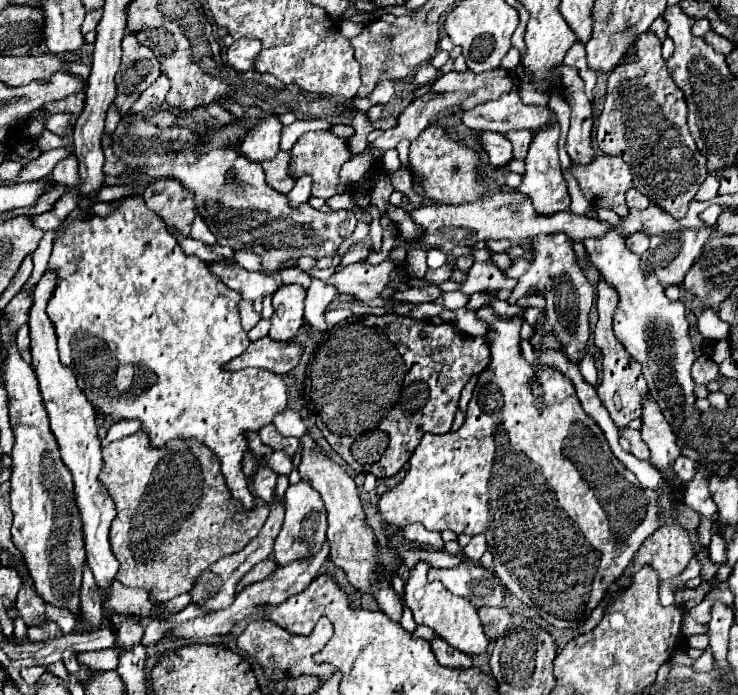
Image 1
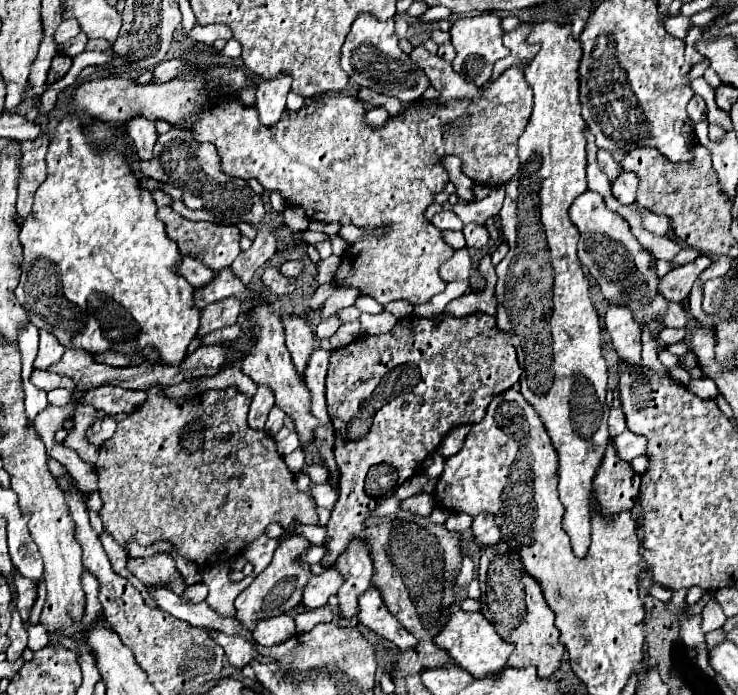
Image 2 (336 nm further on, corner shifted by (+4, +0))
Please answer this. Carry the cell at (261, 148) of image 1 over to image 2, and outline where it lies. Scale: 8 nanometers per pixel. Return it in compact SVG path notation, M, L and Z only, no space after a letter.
M282 75L280 79L262 81L256 89L256 109L262 125L276 125L286 111L286 95L290 91L292 79Z

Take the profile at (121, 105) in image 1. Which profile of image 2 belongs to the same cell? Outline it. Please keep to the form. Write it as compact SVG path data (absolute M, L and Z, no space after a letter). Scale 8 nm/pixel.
M170 59L170 61L162 61L156 69L154 69L154 79L152 83L164 83L174 79L178 73L186 71L186 63L180 59Z

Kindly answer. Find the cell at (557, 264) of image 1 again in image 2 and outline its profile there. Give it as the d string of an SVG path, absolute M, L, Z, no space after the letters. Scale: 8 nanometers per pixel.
M542 19L542 21L532 21L532 29L530 29L530 35L526 37L526 43L530 45L540 45L540 51L538 55L526 65L524 69L524 75L526 75L526 81L528 85L534 89L534 111L532 111L532 117L524 129L524 133L520 135L518 139L518 157L520 157L520 171L518 175L514 175L506 185L506 199L504 199L504 205L500 209L500 225L502 225L502 235L506 237L506 243L510 247L508 255L502 259L500 265L496 265L496 273L498 273L498 281L496 281L496 327L504 333L508 333L512 337L512 343L516 347L516 353L518 353L518 363L522 367L522 375L520 375L520 393L524 395L524 399L538 411L550 439L552 439L552 445L556 447L558 451L558 493L560 493L560 501L562 505L566 507L566 513L564 513L564 529L566 533L570 535L570 541L572 541L572 549L578 557L584 557L586 551L588 551L588 545L590 545L590 501L592 501L592 477L600 465L600 459L602 459L602 453L610 441L610 433L608 433L608 415L610 415L610 409L606 405L606 387L608 387L608 369L606 369L606 361L602 357L602 349L600 349L600 323L598 323L598 315L590 303L590 297L588 297L588 279L580 267L580 261L576 257L576 245L578 245L578 239L580 239L580 233L576 231L574 223L570 221L568 217L568 209L572 205L572 201L582 195L586 189L588 189L588 183L586 183L586 137L582 133L582 129L586 127L582 115L580 115L580 99L578 99L578 85L580 85L580 75L578 75L578 65L580 65L580 55L582 55L582 43L576 41L572 37L572 23L556 23L556 21L548 21L548 19Z

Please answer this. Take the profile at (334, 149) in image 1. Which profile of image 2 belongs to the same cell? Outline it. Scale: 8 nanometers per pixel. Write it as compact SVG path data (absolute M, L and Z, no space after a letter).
M522 63L510 67L498 81L486 85L478 103L442 101L436 107L424 107L420 101L418 105L410 105L410 111L400 115L400 119L388 119L382 129L370 129L364 119L364 105L346 95L324 95L300 111L284 111L276 125L266 127L258 121L258 111L244 107L236 97L226 97L224 103L220 101L218 105L208 103L206 87L200 77L192 81L172 79L162 85L138 85L122 77L94 79L78 85L70 95L70 103L100 121L124 123L136 115L144 115L148 119L166 119L174 125L182 125L194 131L196 141L216 145L226 175L240 179L256 177L264 189L280 191L288 205L302 207L308 219L336 223L336 219L348 217L358 227L388 225L390 231L384 237L364 237L342 255L342 265L334 281L338 285L352 285L360 289L360 295L370 295L382 305L396 299L420 305L446 289L446 281L440 279L438 269L454 255L454 249L442 239L440 229L422 217L432 197L440 193L448 181L448 173L436 161L444 155L458 155L462 159L462 171L474 183L490 187L504 185L520 169L516 145L532 113L532 89L524 79Z

